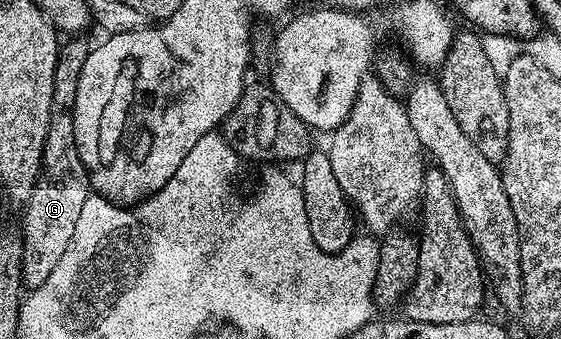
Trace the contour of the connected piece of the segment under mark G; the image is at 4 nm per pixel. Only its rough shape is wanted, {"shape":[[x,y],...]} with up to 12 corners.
{"shape":[[60,45],[41,173],[23,206],[26,289],[43,286],[91,194],[75,94],[91,47]]}

